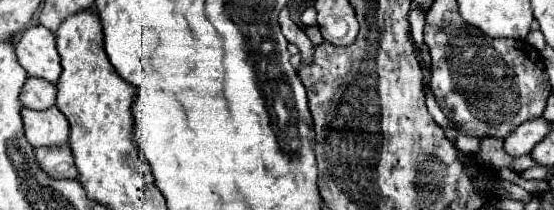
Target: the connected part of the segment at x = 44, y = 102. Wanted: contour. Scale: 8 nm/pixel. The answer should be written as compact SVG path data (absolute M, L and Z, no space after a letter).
M26 78L20 92L20 102L24 108L32 110L50 108L56 102L56 86L44 78Z

